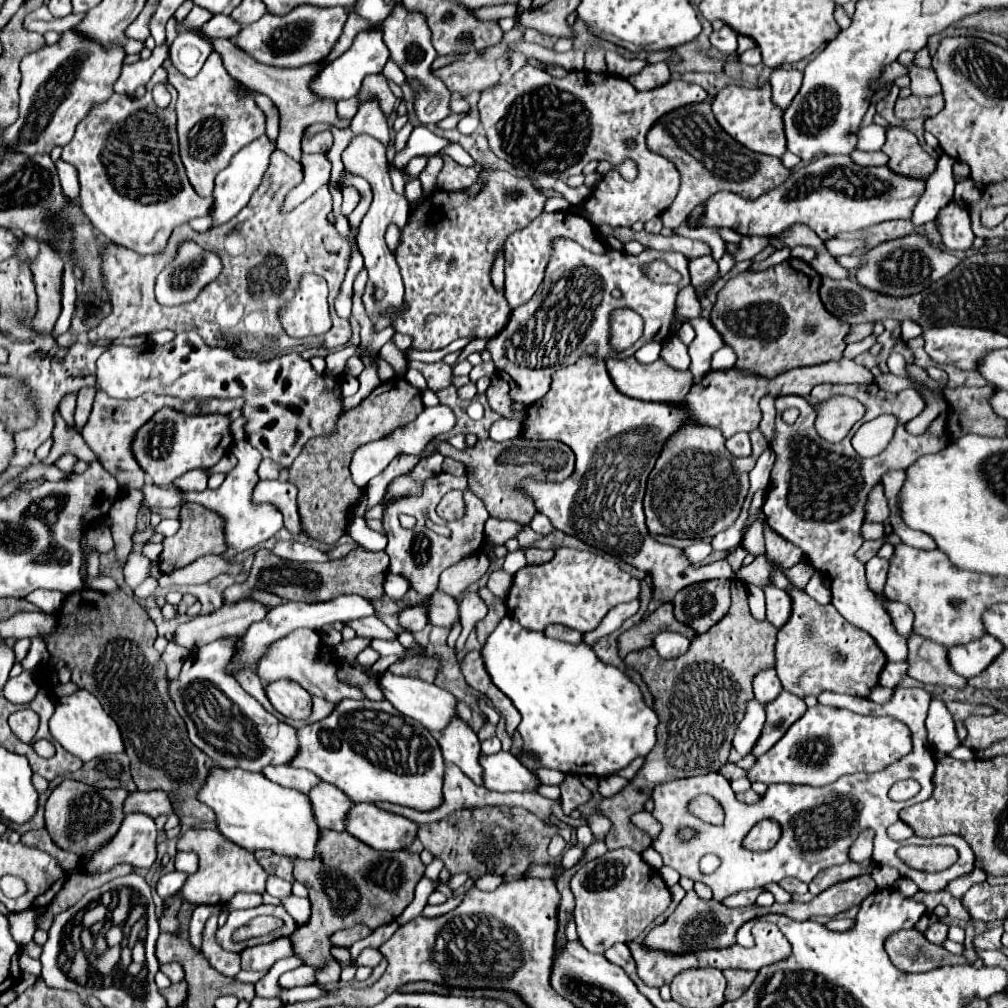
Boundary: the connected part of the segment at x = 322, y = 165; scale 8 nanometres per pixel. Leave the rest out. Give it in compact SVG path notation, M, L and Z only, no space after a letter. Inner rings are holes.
M303 154L301 164L304 168L304 180L294 188L286 200L284 200L284 212L294 210L300 202L308 200L318 188L330 182L331 164L328 162L325 154Z

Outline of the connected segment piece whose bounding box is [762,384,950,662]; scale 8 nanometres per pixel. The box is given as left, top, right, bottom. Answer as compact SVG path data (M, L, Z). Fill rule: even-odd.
M818 384L812 388L810 396L812 400L794 394L776 398L778 416L774 424L774 440L770 442L770 448L776 454L776 462L770 472L770 488L762 512L776 534L796 544L804 552L808 562L832 580L834 608L848 622L866 630L876 640L880 650L886 654L886 662L906 660L906 638L900 636L892 624L892 618L886 610L888 598L870 592L864 574L864 564L858 562L854 554L862 544L860 528L864 522L864 504L872 486L880 482L884 472L904 470L918 456L928 452L940 452L942 448L946 448L950 444L946 434L946 416L942 414L932 422L932 436L912 436L906 432L906 424L922 412L922 398L914 390L902 390L898 394L890 394L888 398L888 394L876 384ZM832 396L850 396L864 404L866 416L858 422L858 428L864 422L874 420L876 416L886 412L898 418L894 438L884 452L872 458L862 458L850 444L852 434L848 434L840 444L830 444L818 436L814 428L816 408ZM790 406L800 410L800 416L794 424L786 424L780 418L780 414Z

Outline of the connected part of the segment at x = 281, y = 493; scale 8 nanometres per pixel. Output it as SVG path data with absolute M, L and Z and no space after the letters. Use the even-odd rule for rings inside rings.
M262 480L254 490L254 502L274 504L284 514L284 528L296 536L302 532L296 494L298 488L288 480Z

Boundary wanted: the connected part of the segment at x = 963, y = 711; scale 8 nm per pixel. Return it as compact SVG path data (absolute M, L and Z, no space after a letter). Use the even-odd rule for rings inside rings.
M944 702L944 704L954 718L956 736L960 742L964 742L964 738L966 738L966 728L964 728L966 716L970 716L970 714L994 714L996 712L992 706L984 706L984 704L968 704L968 702Z

